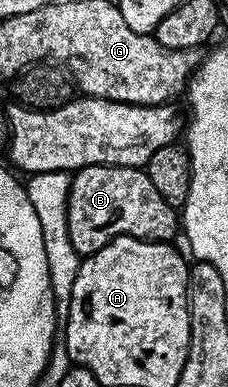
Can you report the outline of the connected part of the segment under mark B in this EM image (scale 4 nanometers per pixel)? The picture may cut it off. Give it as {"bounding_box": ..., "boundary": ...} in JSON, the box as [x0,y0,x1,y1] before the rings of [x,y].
{"bounding_box":[67,167,179,257],"boundary":[[[82,167],[69,180],[69,200],[67,201],[67,233],[71,237],[71,245],[75,245],[77,254],[84,257],[94,255],[103,245],[120,235],[130,235],[136,239],[150,241],[173,241],[179,235],[178,208],[167,205],[155,185],[151,185],[151,177],[140,167]]]}

